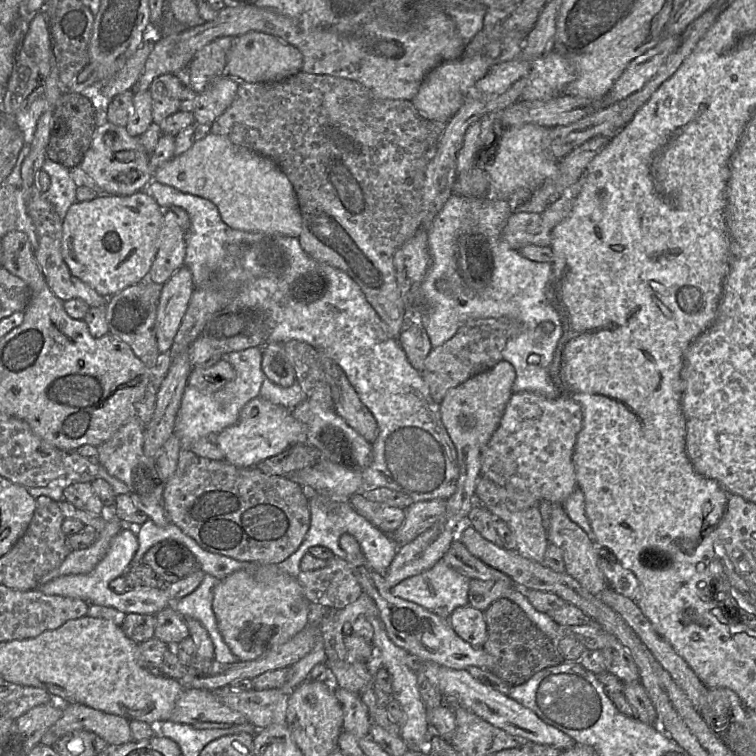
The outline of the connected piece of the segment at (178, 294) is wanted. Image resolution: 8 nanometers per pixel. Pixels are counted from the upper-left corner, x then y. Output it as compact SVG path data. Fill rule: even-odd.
M184 266L161 286L155 324L160 353L172 347L194 290L191 270Z

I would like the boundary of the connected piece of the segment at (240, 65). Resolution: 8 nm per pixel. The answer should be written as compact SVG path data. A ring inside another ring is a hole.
M248 32L235 38L227 54L225 72L246 83L280 82L301 71L302 62L302 54L294 46L266 33Z

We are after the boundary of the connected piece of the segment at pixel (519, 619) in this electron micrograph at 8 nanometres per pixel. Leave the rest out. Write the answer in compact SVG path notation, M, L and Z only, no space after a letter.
M507 597L494 601L485 611L487 640L482 648L495 660L494 673L511 686L521 685L537 672L565 661L557 646L515 602Z

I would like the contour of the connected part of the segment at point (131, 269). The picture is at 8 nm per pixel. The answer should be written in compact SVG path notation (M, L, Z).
M144 191L130 196L98 195L90 201L76 201L63 218L62 257L76 278L110 298L129 286L146 281L159 247L163 216L164 210Z

